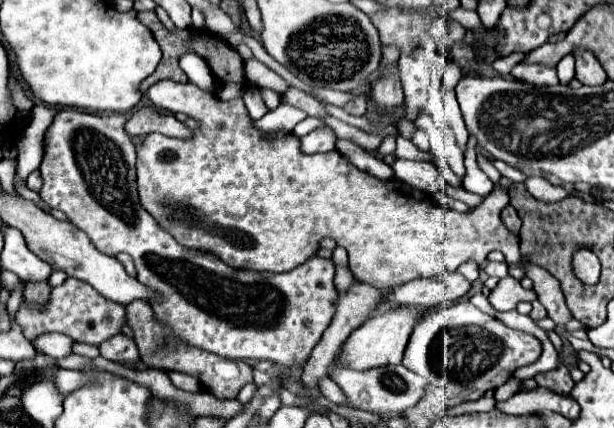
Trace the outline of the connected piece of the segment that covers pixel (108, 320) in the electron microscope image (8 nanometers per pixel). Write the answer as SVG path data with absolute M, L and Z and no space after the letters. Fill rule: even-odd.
M68 277L60 287L52 289L52 297L50 297L48 305L44 307L30 306L23 301L18 310L16 321L22 327L26 339L30 339L30 341L34 337L38 337L40 333L64 333L78 343L100 345L102 341L98 341L98 339L106 341L122 331L122 325L126 321L126 307L102 297L86 281ZM94 337L98 337L98 339L94 339Z

